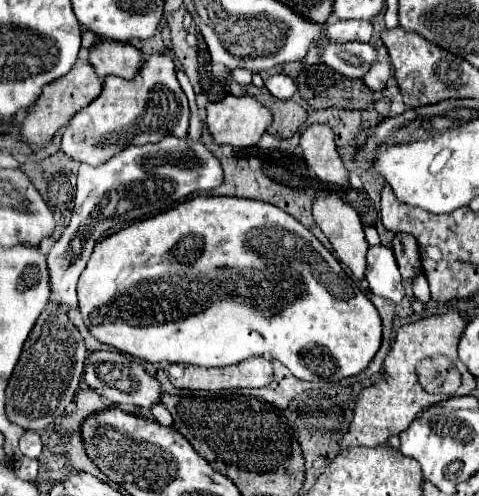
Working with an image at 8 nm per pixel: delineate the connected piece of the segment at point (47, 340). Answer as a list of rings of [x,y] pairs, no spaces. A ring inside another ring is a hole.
[[[48,302],[44,312],[40,314],[40,318],[36,320],[30,336],[26,338],[20,360],[12,372],[10,382],[8,382],[8,388],[6,388],[6,416],[8,416],[8,420],[22,426],[24,430],[44,430],[46,416],[58,414],[56,410],[66,412],[66,408],[74,400],[74,394],[78,390],[78,382],[84,372],[84,358],[86,358],[84,338],[80,336],[78,328],[68,318],[68,312],[62,306],[58,306],[56,302]]]

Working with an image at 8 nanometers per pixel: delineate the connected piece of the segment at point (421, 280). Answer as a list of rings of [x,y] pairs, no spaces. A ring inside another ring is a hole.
[[[418,272],[412,280],[412,292],[414,296],[420,300],[420,302],[428,302],[430,300],[430,290],[428,290],[428,280],[426,280],[426,274]]]

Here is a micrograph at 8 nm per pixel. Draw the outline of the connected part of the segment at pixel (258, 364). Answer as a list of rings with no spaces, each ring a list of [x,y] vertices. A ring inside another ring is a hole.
[[[248,358],[226,368],[168,366],[168,378],[176,388],[188,390],[226,390],[226,388],[262,388],[272,382],[272,362],[266,358]]]

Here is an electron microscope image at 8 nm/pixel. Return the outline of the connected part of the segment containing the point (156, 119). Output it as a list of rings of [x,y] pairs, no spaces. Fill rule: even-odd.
[[[150,54],[132,80],[104,78],[100,96],[68,122],[60,150],[76,162],[98,166],[124,150],[124,146],[158,142],[168,134],[184,138],[188,134],[188,118],[188,100],[176,80],[174,58],[170,54]]]

